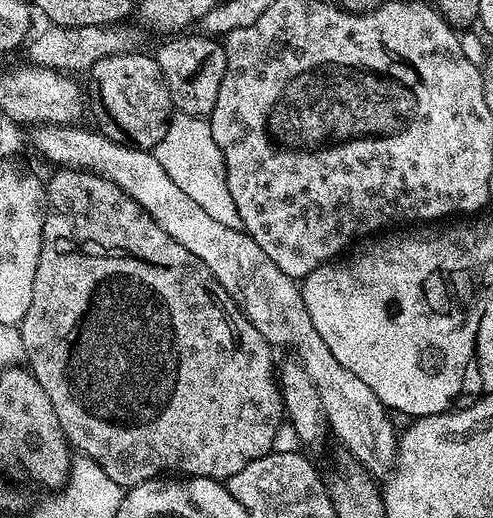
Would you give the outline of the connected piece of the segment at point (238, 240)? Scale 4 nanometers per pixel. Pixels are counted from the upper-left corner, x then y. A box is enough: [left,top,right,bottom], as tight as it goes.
[33,125,399,477]

